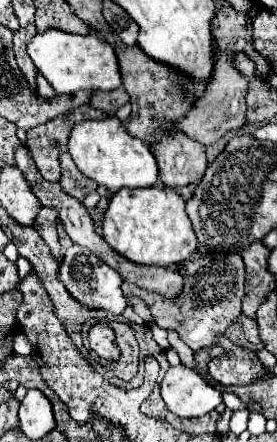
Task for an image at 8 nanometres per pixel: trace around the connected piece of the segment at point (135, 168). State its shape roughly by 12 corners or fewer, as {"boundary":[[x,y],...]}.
{"boundary":[[115,116],[69,134],[83,176],[115,194],[155,186],[149,146]]}

